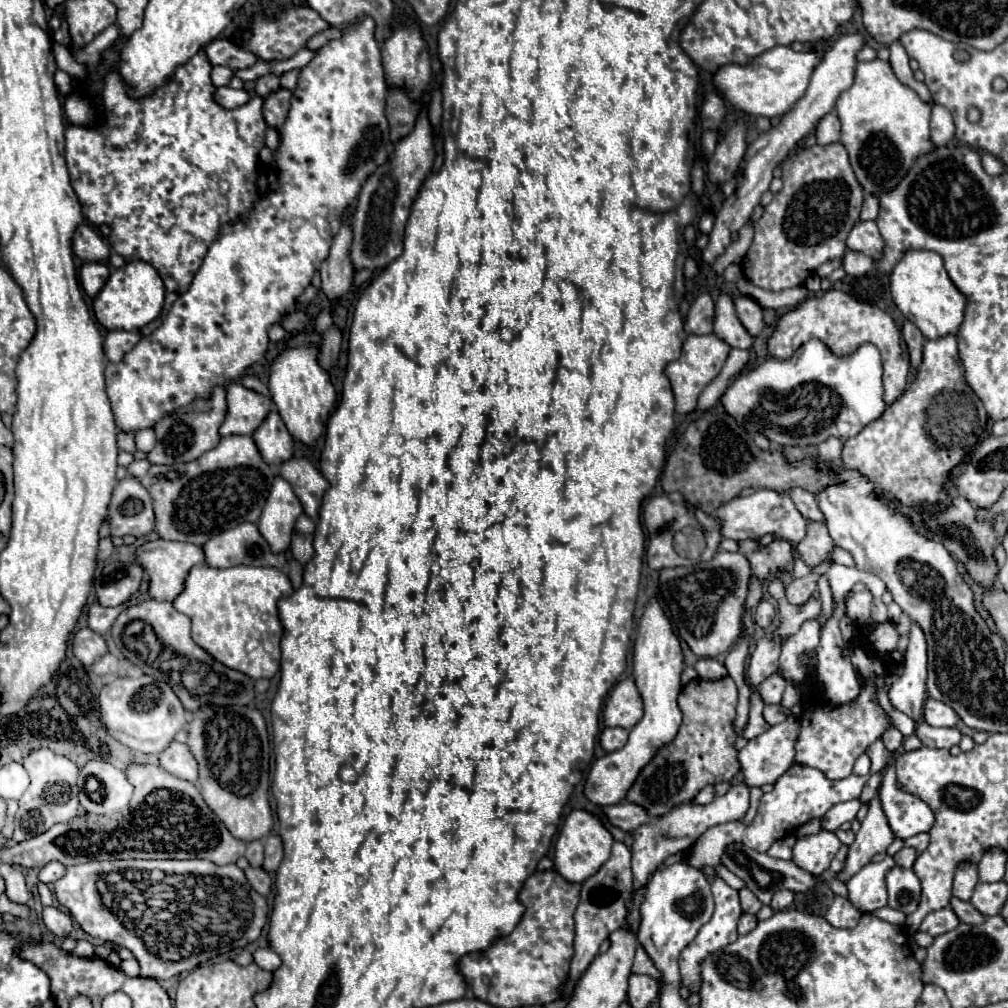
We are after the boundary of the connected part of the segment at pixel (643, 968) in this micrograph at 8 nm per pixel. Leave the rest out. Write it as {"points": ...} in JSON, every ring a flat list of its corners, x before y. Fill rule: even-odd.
{"points":[[638,943,636,947,636,957,634,957,634,967,632,967,634,973,646,973,650,977,654,977,656,981,662,981,662,973,656,969,654,961,650,959,650,955,644,951,644,947]]}

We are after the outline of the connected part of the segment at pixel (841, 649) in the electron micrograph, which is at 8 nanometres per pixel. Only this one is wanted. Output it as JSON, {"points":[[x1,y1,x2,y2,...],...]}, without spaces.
{"points":[[835,603,832,619,822,625,822,639,818,647,818,677,830,701,848,703,858,691,860,683,850,663,848,647,840,635,839,620,845,612,845,603]]}

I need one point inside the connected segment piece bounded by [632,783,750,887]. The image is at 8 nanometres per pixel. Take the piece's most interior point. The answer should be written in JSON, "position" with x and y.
{"position":[678,830]}

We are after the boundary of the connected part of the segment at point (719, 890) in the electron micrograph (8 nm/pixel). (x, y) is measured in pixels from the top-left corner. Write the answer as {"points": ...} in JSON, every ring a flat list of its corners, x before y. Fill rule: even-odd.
{"points":[[710,879,710,885,712,885,712,895,714,895,714,901,716,901,716,911,712,915,712,919,698,931,696,939,682,951,680,955,680,975,682,975,682,983,692,991,696,993,698,991,698,983,700,983,700,961,712,953,712,951,718,951,720,947,726,947,728,943,734,943,736,937,738,937,738,931,736,931,736,923,742,915,742,907,740,907,740,901,738,901,738,891,734,891,732,887,728,887,722,879]]}

